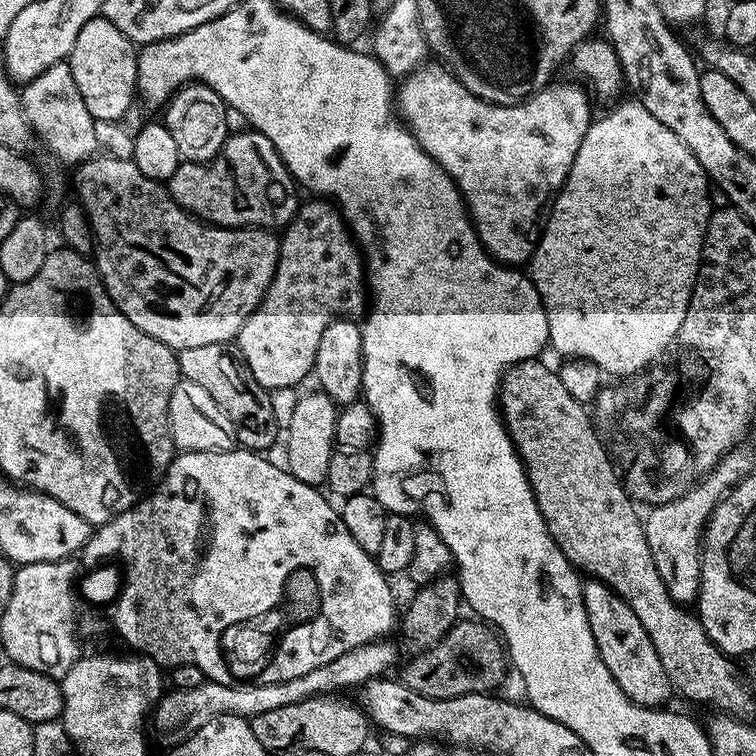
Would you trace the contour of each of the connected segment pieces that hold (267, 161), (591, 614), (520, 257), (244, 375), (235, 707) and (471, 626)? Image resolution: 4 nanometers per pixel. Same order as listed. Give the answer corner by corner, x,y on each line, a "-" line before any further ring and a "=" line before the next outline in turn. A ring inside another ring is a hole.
255,130
231,133
219,154
205,164
182,162
166,187
178,206
219,228
271,226
280,230
296,217
296,209
302,203
301,197
296,197
298,185
276,152
274,142
=
589,579
583,589
590,634
594,634
594,642
602,662
606,662
606,670
610,670
610,674
614,674
614,682
622,686
622,694
643,708
667,705
668,695
674,692
673,686
666,678
666,670
662,670
662,662
658,658
658,650
654,650
654,642
650,642
650,634
646,634
634,610
630,610
613,588
598,580
=
425,62
419,68
413,70
411,74
403,77
395,89
394,107
401,121
406,125
414,139
422,146
422,150
426,150
426,154
433,156
444,167
446,174
450,174
450,178
456,184
456,189
464,195
468,215
472,217
472,224
476,227
476,232
480,236
480,241
484,243
485,250
502,264
524,266
531,261
532,255
536,252
536,245
540,242
542,221
545,219
546,209
556,193
560,191
560,187
564,185
564,179
570,174
570,166
578,154
578,146
582,146
582,138
586,138
586,130
592,124
594,119
594,113
592,113
593,101
590,99
589,93
587,91
584,93
579,88
581,85
576,84
553,82
547,88
541,88
539,92
535,92
533,96
523,100
521,104
491,104
474,94
470,94
470,90
466,90
466,86
462,86
462,82
458,82
456,75
449,68
445,68
443,64
=
231,343
190,346
179,349
178,359
181,377
202,386
202,390
206,390
206,394
210,394
210,398
214,398
214,402
218,402
222,414
226,414
226,418
230,418
230,426
234,426
234,434
239,447
246,448
249,452
264,454
269,451
267,448
275,446
279,436
281,439
282,425
278,422
278,418
274,418
274,406
270,406
272,393
269,389
263,388
258,382
258,378
254,378
254,374
250,374
250,366
246,366
246,358
241,354
239,347
233,346
=
391,639
375,640
357,648
346,650
334,662
326,662
326,666
318,666
318,670
310,670
310,674
302,674
302,678
290,678
286,682
270,682
269,684
219,684
213,680
194,686
194,690
168,690
161,695
154,705
150,716
150,728
156,731
158,739
164,746
175,746
186,738
190,738
210,718
218,718
222,714
234,714
251,718
258,714
266,714
266,710
278,710
278,706
290,706
294,702
309,700
311,696
334,694
338,688
357,689
368,680
385,675
384,672
396,660
396,648
=
461,619
428,651
415,653
404,668
402,683
410,690
418,690
418,694
426,694
426,698
439,700
475,692
495,693
504,675
510,672
506,644
487,623
471,619

